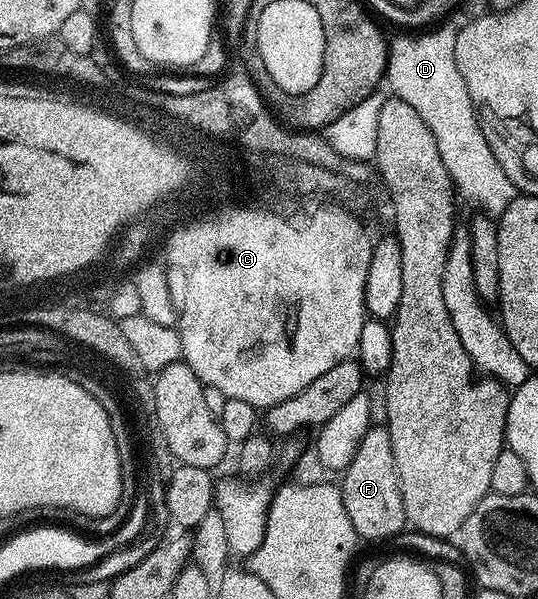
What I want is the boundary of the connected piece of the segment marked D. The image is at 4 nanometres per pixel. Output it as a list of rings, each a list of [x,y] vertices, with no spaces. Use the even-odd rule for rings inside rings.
[[[444,26],[391,38],[384,79],[394,90],[391,91],[393,98],[408,101],[408,105],[424,117],[424,125],[432,129],[436,149],[440,149],[444,169],[448,169],[457,194],[475,203],[479,212],[498,217],[514,200],[516,188],[508,173],[504,173],[500,161],[496,161],[478,123],[472,97],[468,97],[468,85],[464,85],[464,77],[460,77],[460,69],[456,69],[458,27]]]

